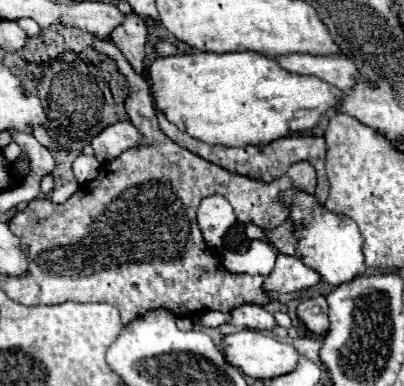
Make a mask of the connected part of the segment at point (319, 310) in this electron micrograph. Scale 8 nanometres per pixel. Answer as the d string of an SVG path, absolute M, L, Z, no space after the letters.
M314 296L314 298L304 298L298 308L296 308L298 320L316 336L324 338L330 328L328 320L328 304L324 296Z

